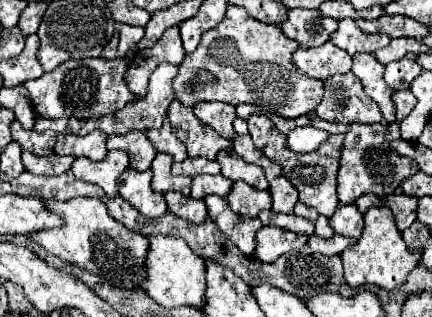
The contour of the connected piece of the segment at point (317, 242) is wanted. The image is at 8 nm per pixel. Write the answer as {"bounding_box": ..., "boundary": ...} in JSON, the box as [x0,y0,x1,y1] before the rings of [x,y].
{"bounding_box":[309,235,357,257],"boundary":[[[311,235],[309,237],[309,247],[311,247],[311,251],[315,251],[315,253],[321,253],[321,255],[325,255],[325,257],[331,257],[331,255],[339,255],[339,253],[343,253],[343,249],[347,249],[347,247],[351,247],[351,245],[355,245],[357,243],[357,239],[349,239],[349,237],[345,237],[345,235],[333,235],[331,239],[323,239],[323,237],[319,237],[319,235]]]}

